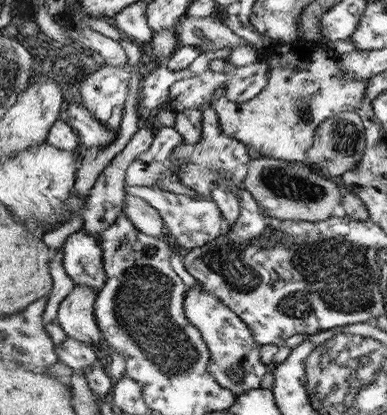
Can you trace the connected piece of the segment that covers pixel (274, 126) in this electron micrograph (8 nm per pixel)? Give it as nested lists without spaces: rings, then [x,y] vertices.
[[[303,36],[297,41],[274,41],[267,50],[260,52],[259,59],[269,63],[271,72],[269,82],[255,98],[244,103],[233,102],[225,95],[224,88],[220,88],[214,92],[209,105],[216,109],[224,134],[248,147],[253,146],[253,150],[257,150],[262,157],[306,162],[308,150],[312,148],[316,130],[321,124],[336,114],[361,109],[370,78],[348,78],[348,74],[344,74],[340,56],[333,54],[325,44],[317,44]]]

